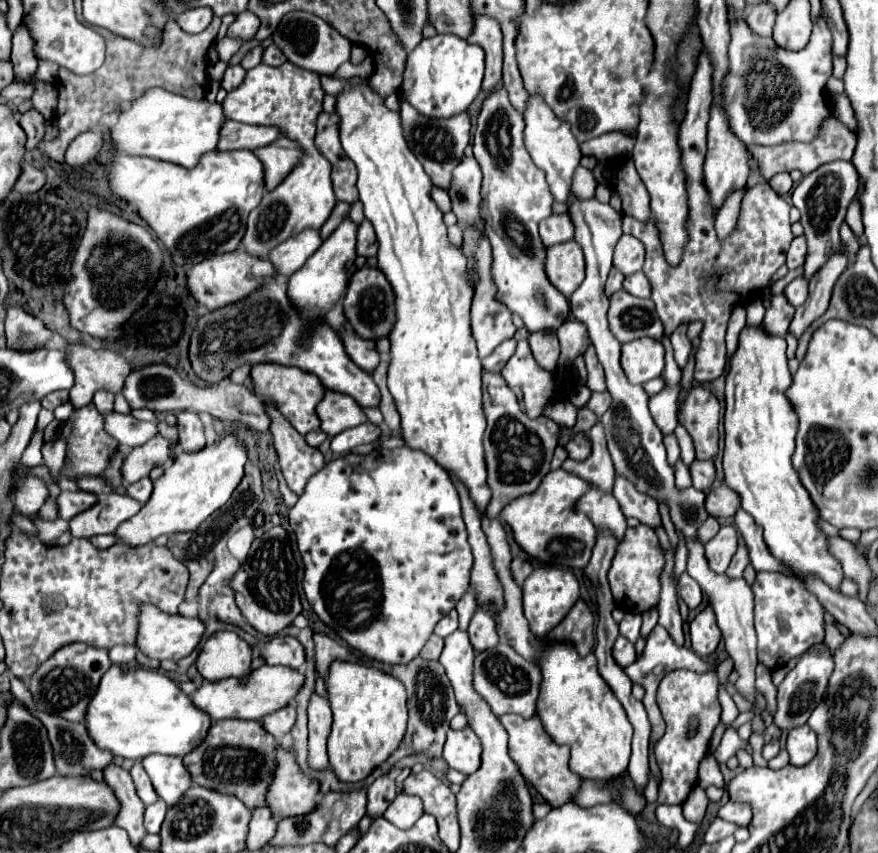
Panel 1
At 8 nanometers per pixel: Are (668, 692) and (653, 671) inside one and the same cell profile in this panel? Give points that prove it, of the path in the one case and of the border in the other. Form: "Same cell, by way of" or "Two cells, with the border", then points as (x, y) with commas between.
Two cells, with the border (665, 732), (666, 724), (656, 701), (656, 693), (661, 680), (666, 675), (669, 675), (669, 672), (674, 672), (681, 668), (703, 673)

